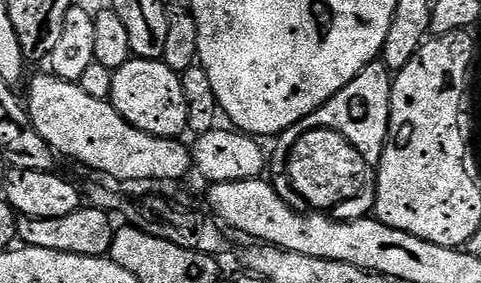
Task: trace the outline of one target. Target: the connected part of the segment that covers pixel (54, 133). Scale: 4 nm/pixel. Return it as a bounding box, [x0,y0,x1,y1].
[25,73,193,179]

